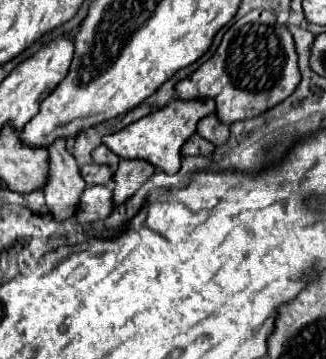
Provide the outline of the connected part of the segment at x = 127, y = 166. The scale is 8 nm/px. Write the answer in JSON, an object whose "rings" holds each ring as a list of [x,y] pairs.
{"rings":[[[120,160],[114,176],[112,176],[112,192],[114,202],[120,204],[128,200],[132,194],[138,192],[138,188],[146,182],[148,176],[154,174],[154,166],[144,160]]]}

